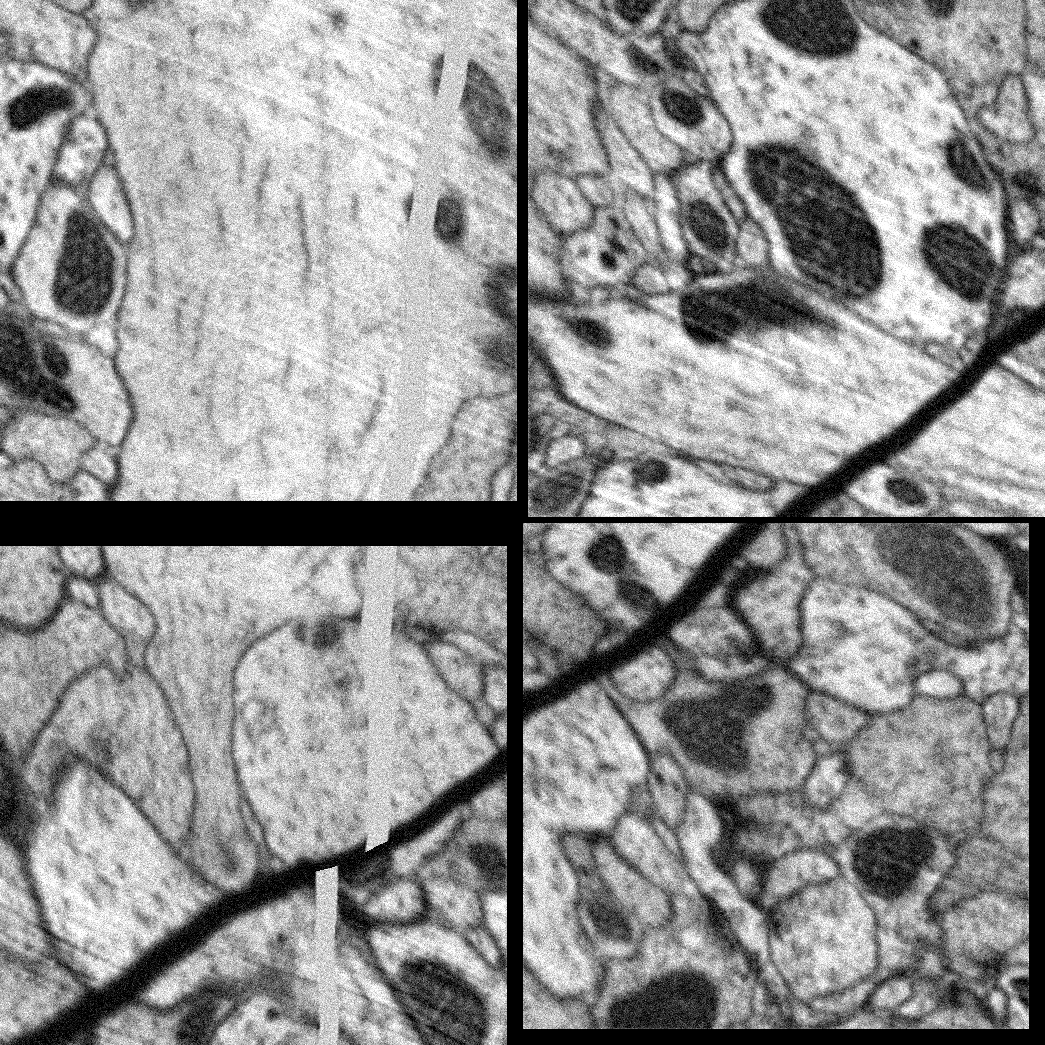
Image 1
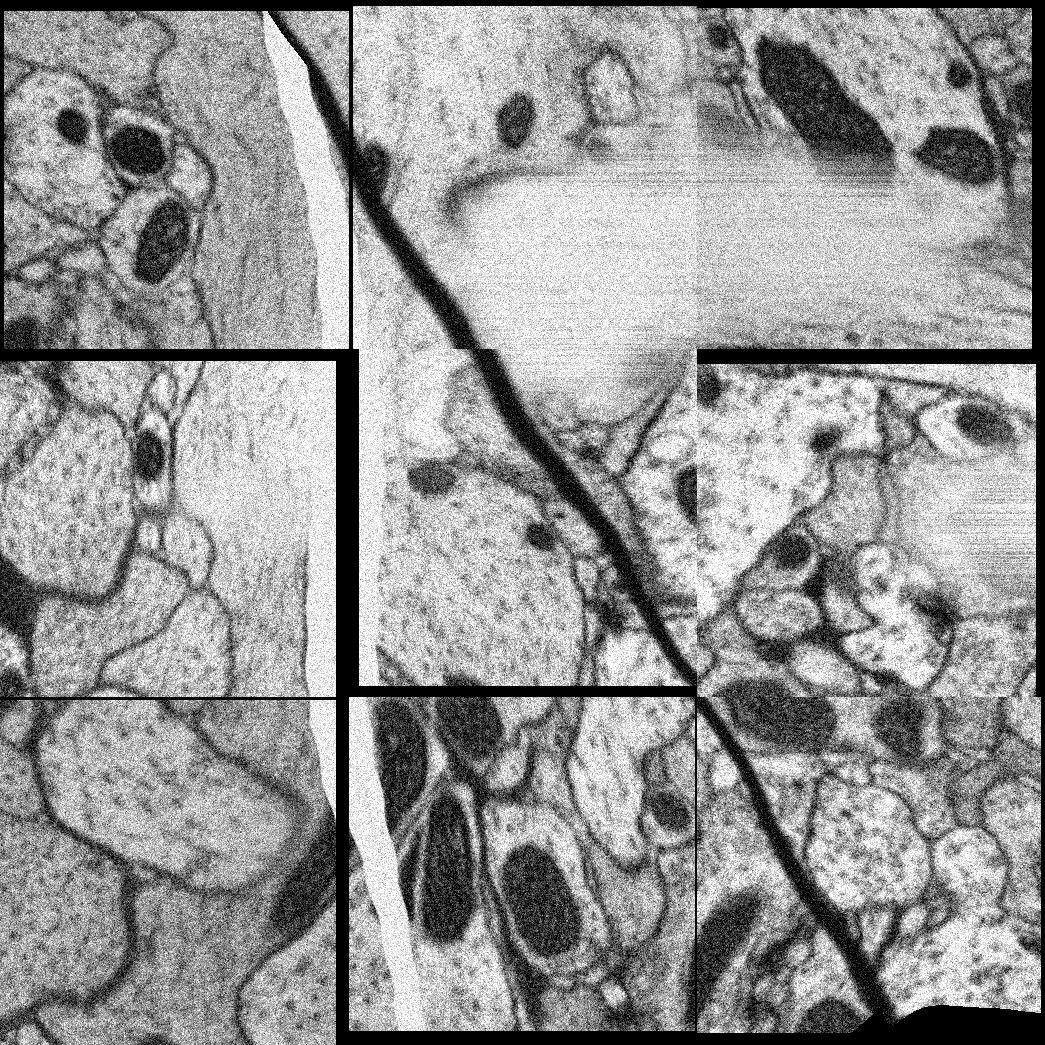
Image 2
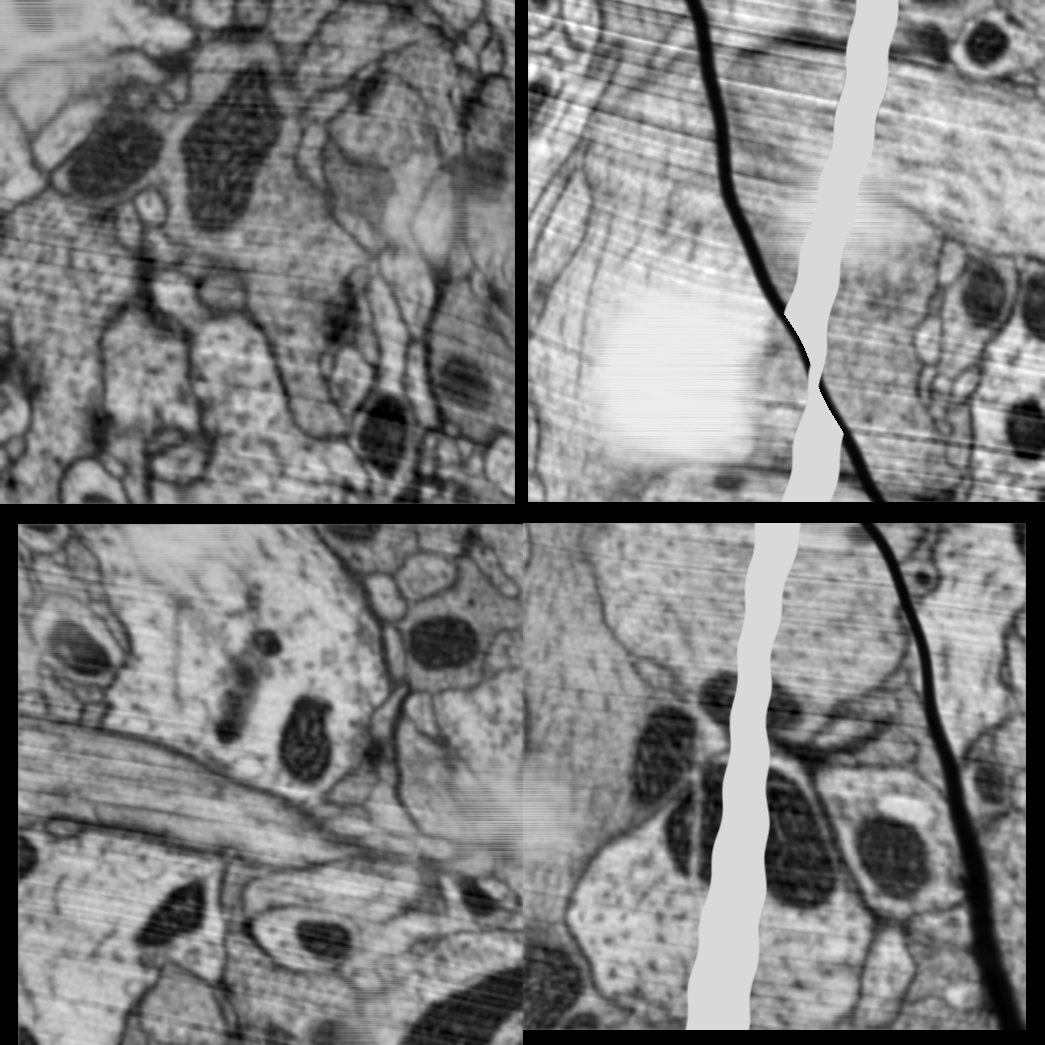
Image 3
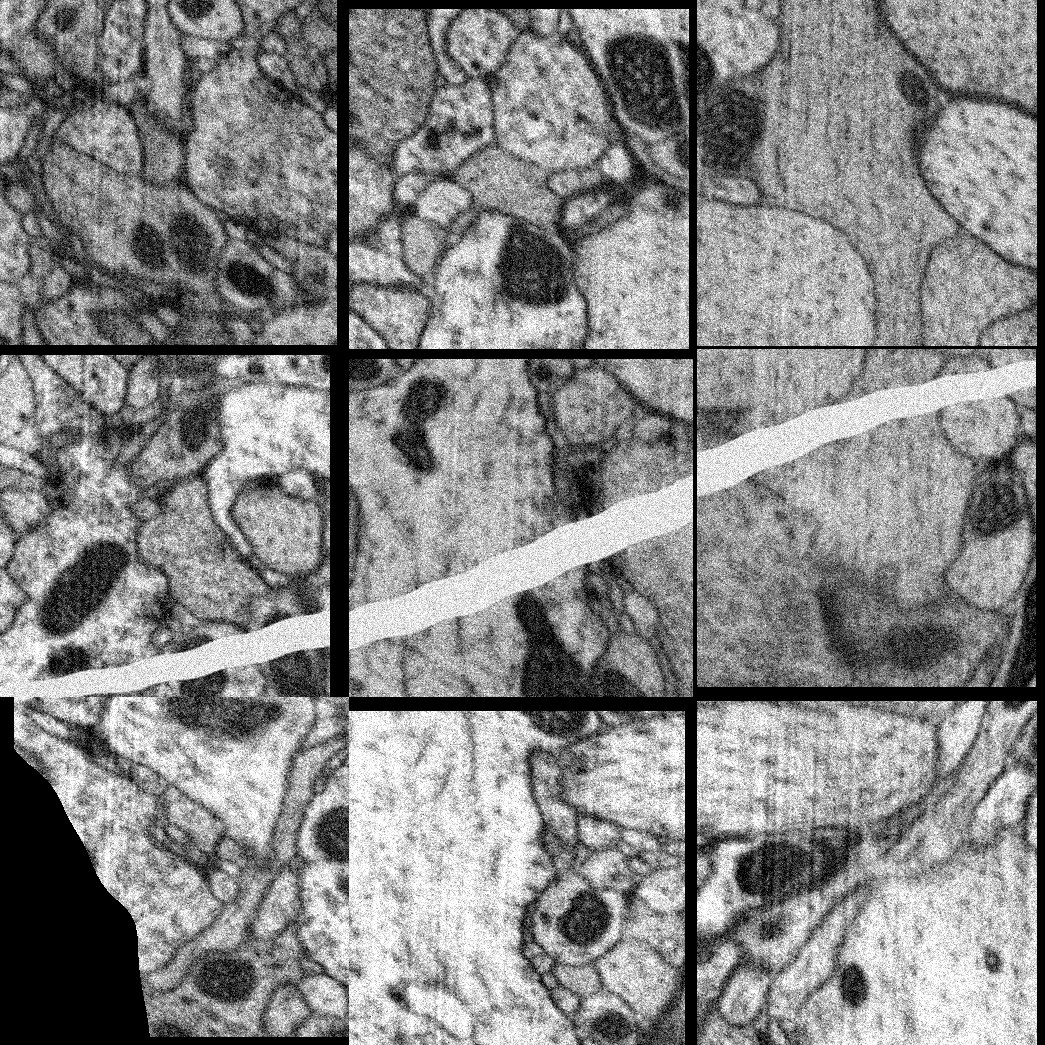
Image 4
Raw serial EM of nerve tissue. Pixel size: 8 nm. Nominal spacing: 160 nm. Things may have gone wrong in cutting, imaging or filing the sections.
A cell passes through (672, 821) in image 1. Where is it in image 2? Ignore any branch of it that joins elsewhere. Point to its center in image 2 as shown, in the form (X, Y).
(728, 768)

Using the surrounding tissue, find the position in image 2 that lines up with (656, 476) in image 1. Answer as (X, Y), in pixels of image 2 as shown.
(697, 398)

